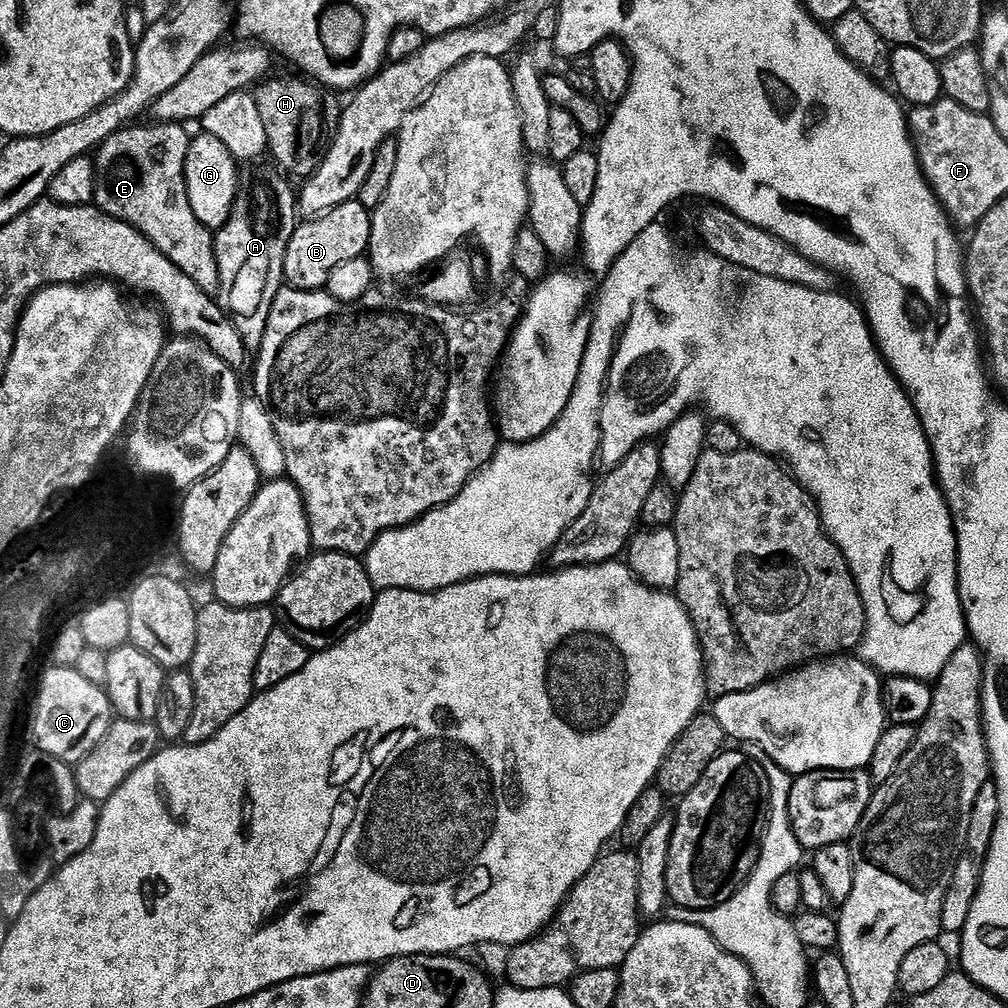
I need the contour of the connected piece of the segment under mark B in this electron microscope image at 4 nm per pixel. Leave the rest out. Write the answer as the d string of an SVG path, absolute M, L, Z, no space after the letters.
M359 199L347 200L329 212L297 223L284 255L284 284L303 292L327 289L330 274L334 274L342 262L359 260L367 253L371 229L371 211L362 206Z

